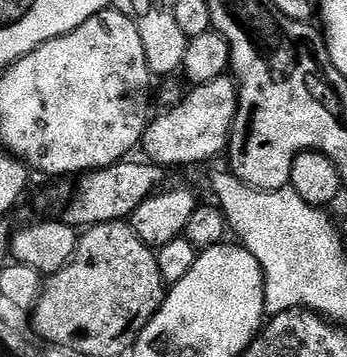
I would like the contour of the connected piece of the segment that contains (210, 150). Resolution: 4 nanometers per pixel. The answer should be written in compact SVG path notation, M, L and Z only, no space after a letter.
M228 74L221 75L215 81L207 81L207 85L196 85L186 90L181 103L162 110L162 115L152 120L145 131L143 148L152 162L166 168L193 167L196 163L205 163L217 154L224 152L229 146L229 135L233 132L233 122L237 116L238 82Z

